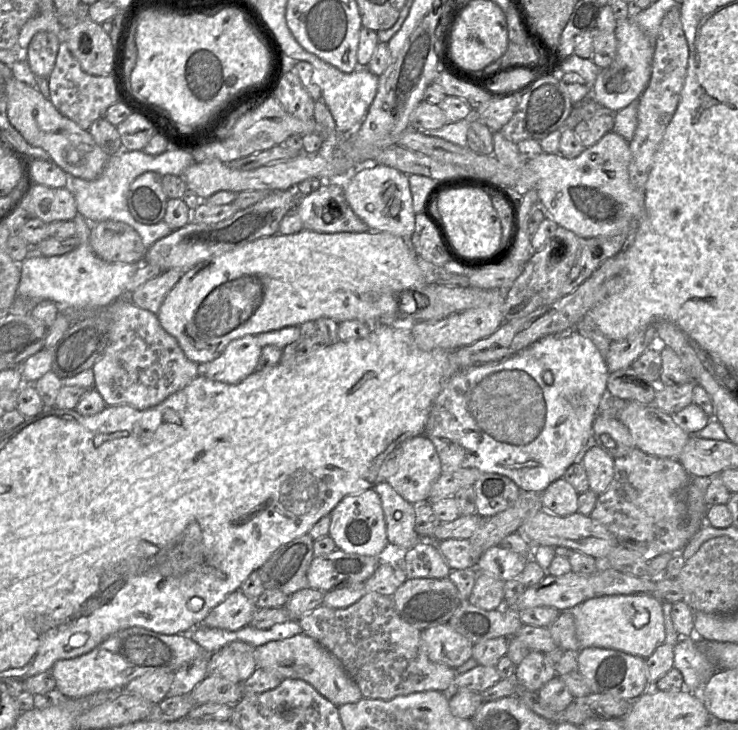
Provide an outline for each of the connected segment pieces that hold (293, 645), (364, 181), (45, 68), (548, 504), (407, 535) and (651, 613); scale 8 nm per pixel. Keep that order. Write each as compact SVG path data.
M300 633L290 638L271 641L254 649L256 668L284 679L300 679L310 684L336 707L359 701L363 695L338 659L313 638Z
M372 163L354 170L343 180L344 196L353 212L369 227L369 231L389 232L409 239L415 229L415 216L408 175L392 167Z
M47 31L37 32L27 48L27 62L33 74L48 78L53 71L61 37Z
M563 478L552 482L541 493L542 509L557 516L569 516L578 512L576 490Z
M386 481L373 489L381 500L388 542L407 550L412 548L421 540L415 531L416 505L406 501Z
M633 594L595 597L575 606L570 612L575 622L579 650L591 647L613 649L647 659L658 646L665 643L662 602L651 595Z

